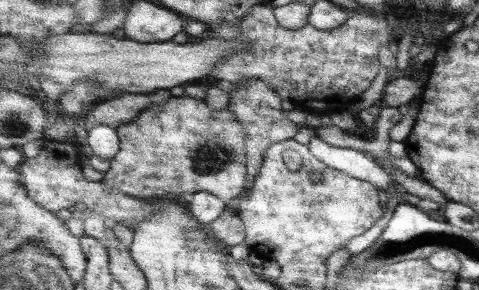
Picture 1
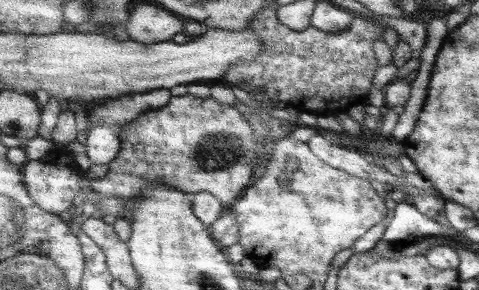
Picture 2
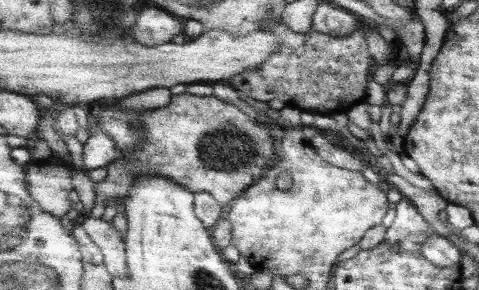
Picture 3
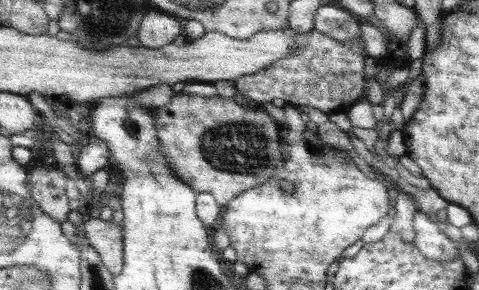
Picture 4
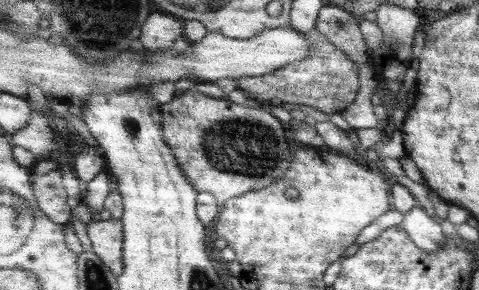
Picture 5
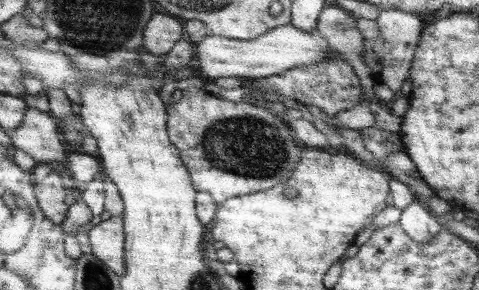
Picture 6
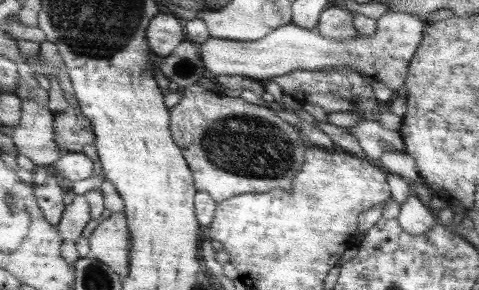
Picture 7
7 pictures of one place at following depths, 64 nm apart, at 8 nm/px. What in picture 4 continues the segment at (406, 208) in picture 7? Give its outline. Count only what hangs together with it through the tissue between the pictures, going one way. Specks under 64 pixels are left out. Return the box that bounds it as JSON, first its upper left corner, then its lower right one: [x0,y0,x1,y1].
[413,214,457,262]

